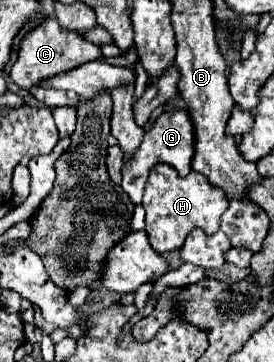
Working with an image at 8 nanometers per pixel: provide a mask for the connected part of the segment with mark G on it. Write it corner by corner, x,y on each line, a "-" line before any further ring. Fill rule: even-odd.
171,108
165,110
151,126
149,132
145,132
145,138
141,142
141,146
137,148
137,154
133,156
133,162
123,164
123,182
121,188
129,194
129,198
133,200
133,204
139,204
143,198
143,188
145,182
149,178
149,170
159,164
165,162
169,166
173,166
181,176
187,176
191,172
191,158
195,154
195,126
191,122
189,110
187,108

